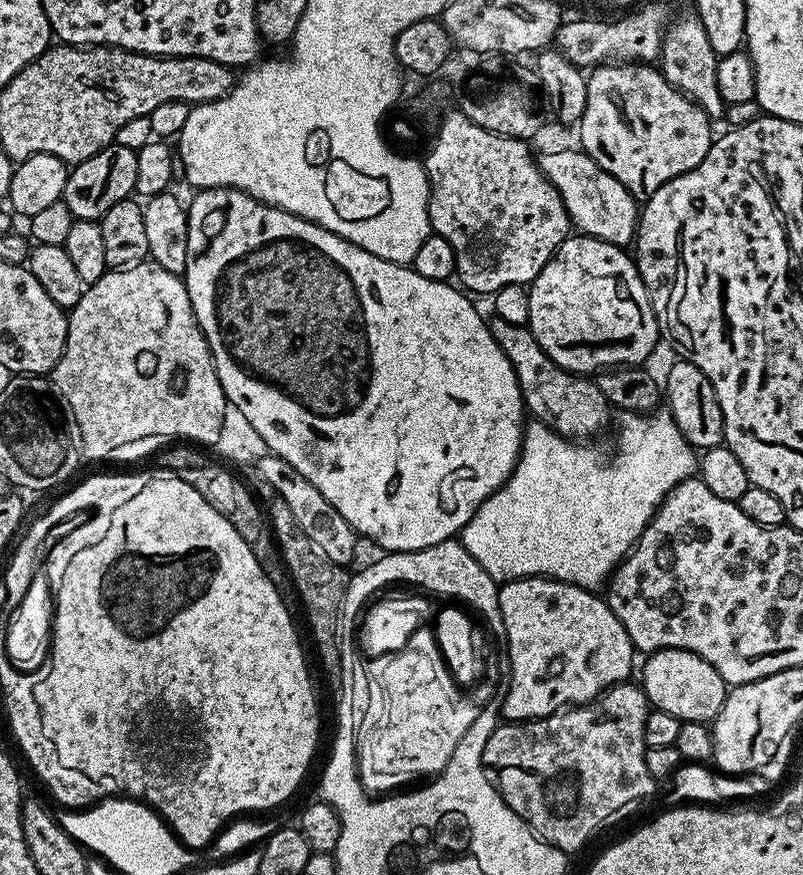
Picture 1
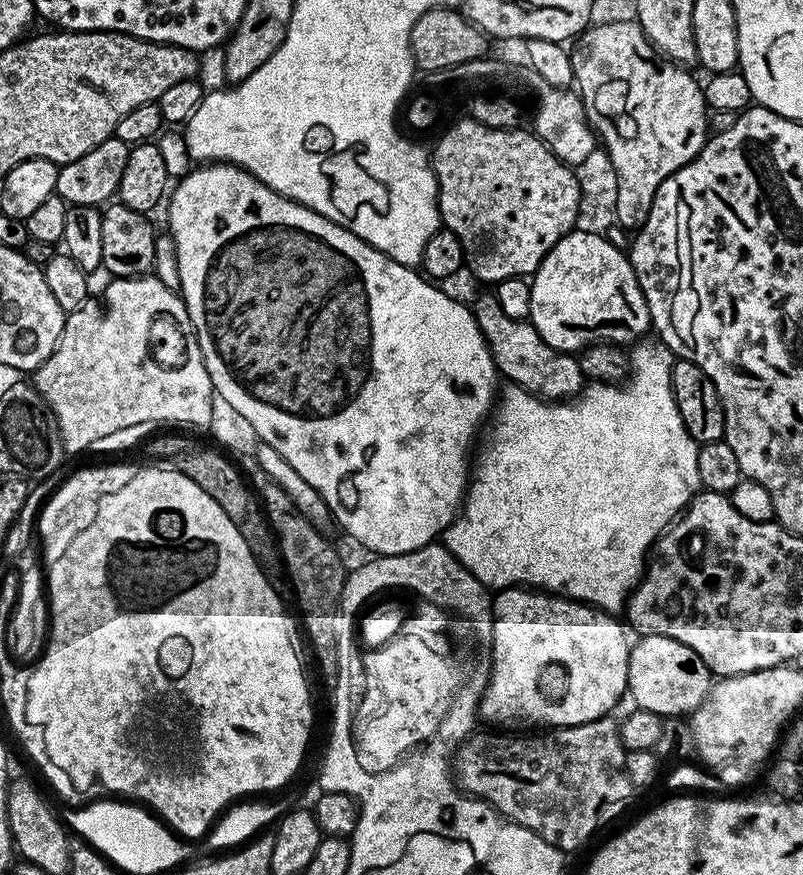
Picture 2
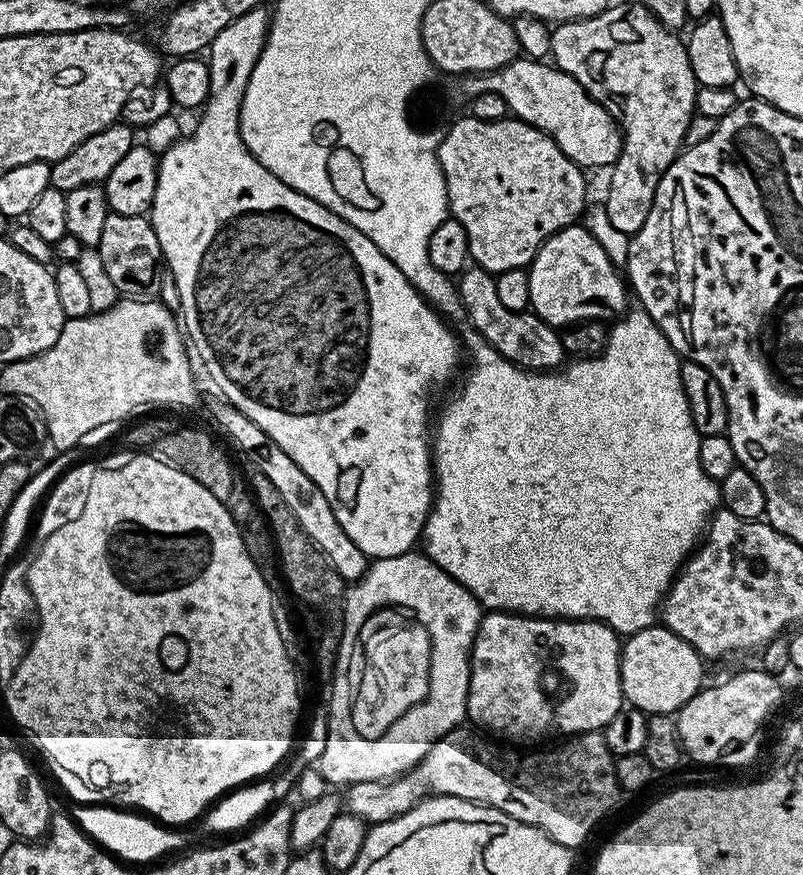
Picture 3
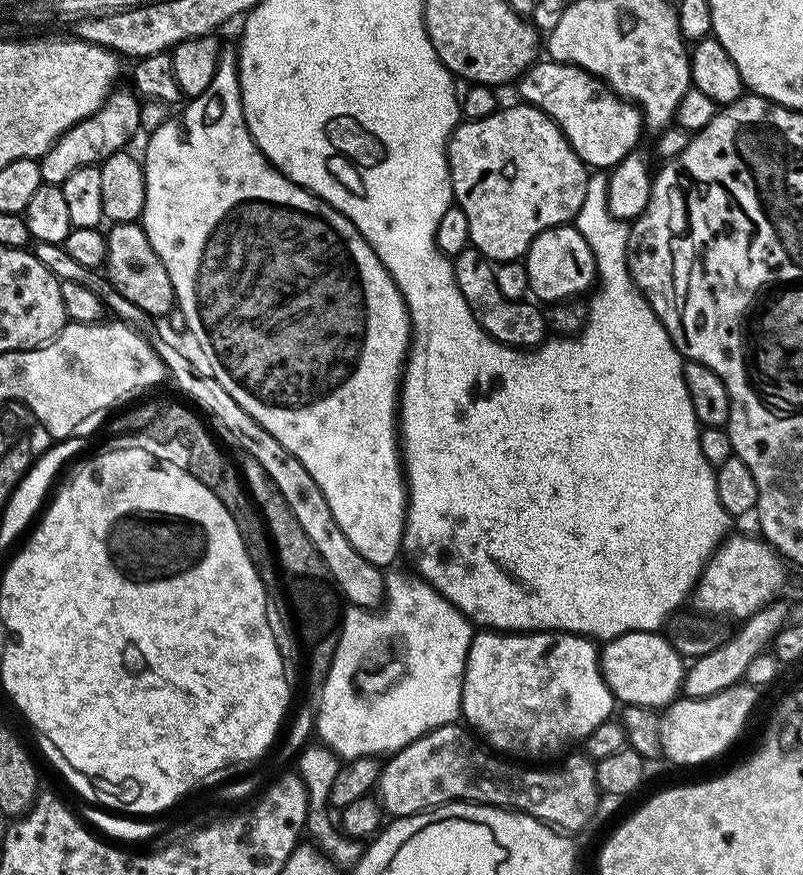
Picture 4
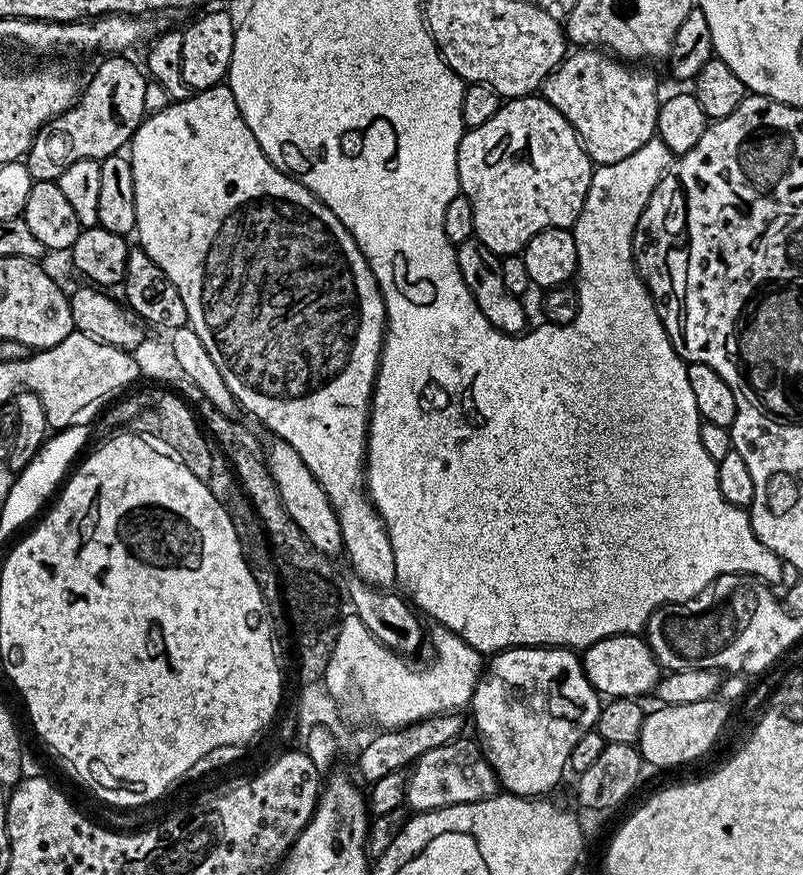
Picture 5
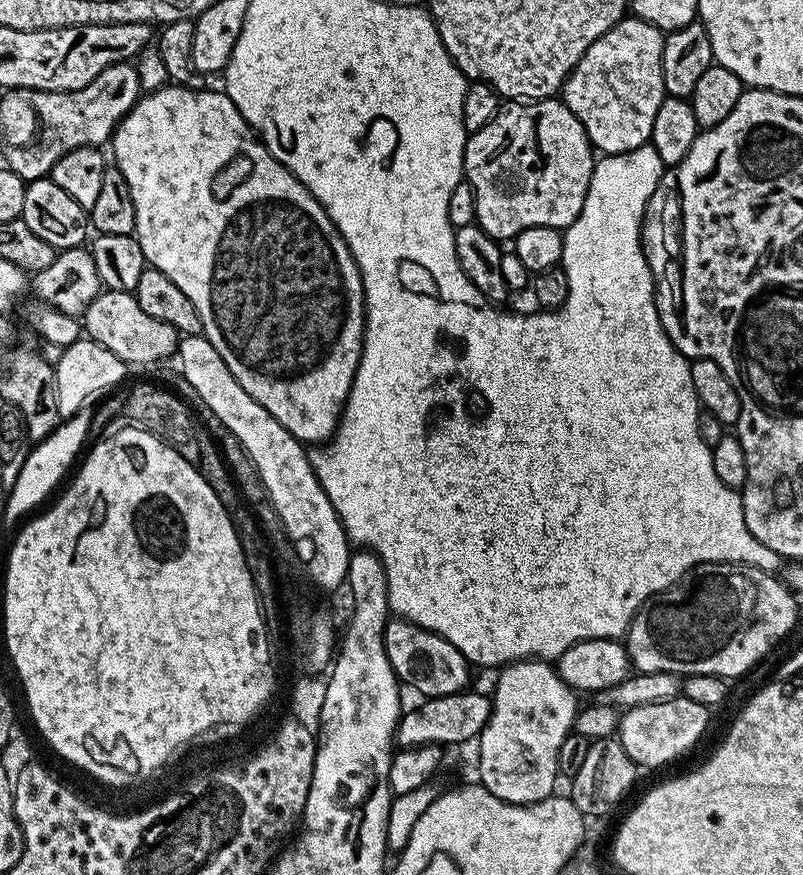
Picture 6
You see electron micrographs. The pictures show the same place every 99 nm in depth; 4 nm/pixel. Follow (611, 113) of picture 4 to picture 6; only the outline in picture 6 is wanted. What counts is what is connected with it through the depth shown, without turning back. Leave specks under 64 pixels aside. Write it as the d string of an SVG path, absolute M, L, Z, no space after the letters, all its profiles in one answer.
M625 18L619 20L602 38L598 38L582 54L582 58L572 67L572 73L564 81L562 102L582 122L597 153L613 156L641 148L650 140L650 125L658 106L662 106L666 95L662 82L662 50L665 33L655 28L650 22Z

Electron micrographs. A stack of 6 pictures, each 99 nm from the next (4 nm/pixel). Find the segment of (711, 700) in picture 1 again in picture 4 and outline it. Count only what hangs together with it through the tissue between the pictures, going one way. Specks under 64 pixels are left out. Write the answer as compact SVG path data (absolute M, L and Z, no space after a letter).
M627 632L618 638L607 641L600 648L600 673L604 675L604 681L613 697L621 700L621 705L637 704L663 710L681 695L684 687L684 673L686 671L685 657L674 650L671 639L667 635L655 632Z

